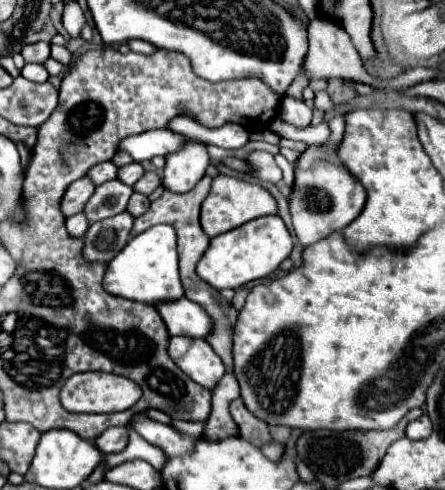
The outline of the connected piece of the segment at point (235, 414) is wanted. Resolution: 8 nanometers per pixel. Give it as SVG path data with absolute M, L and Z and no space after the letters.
M236 398L230 404L230 414L232 414L232 418L234 418L234 422L236 422L238 430L240 430L240 436L246 438L246 440L250 440L256 448L262 448L264 444L272 442L272 436L268 432L268 426L262 424L262 422L258 422L258 418L254 418L246 410L246 406L242 406L242 400L240 398Z

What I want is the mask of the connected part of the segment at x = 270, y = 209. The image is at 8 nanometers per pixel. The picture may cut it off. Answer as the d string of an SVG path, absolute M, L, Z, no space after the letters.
M216 176L212 180L210 194L202 204L200 222L208 236L218 236L218 234L238 228L258 216L268 216L268 214L278 214L278 206L276 206L274 196L266 188L262 188L260 184L250 184L240 178L232 178L232 176Z

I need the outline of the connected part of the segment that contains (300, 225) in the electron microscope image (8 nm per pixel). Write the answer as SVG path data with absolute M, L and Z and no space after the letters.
M328 144L320 148L308 148L296 162L296 182L290 200L292 222L298 240L304 246L326 238L328 234L346 228L364 208L366 190L354 180L354 176L338 162L336 152L326 152Z

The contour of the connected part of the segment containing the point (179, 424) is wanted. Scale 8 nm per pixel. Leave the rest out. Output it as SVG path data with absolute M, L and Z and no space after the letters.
M173 420L170 422L170 426L174 428L174 430L178 430L178 432L182 432L182 434L186 434L186 436L192 436L192 438L196 438L196 436L200 436L202 434L202 430L204 430L204 424L207 421L185 421L185 420Z

